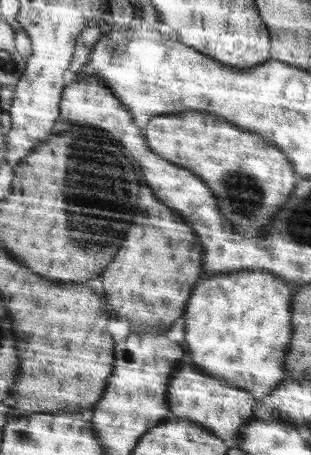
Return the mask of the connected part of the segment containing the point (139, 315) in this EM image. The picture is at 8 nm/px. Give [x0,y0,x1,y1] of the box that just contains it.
[105,182,208,333]

